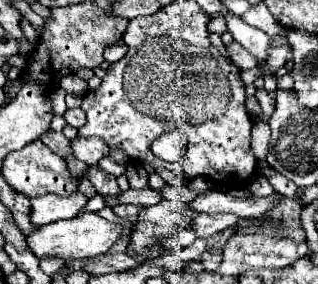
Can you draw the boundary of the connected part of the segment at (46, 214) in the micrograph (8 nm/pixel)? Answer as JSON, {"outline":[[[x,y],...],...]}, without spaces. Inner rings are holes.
{"outline":[[[74,190],[74,194],[70,196],[46,194],[46,196],[32,198],[30,202],[32,202],[30,220],[36,226],[44,226],[62,218],[74,218],[88,204],[88,198],[80,190]]]}

